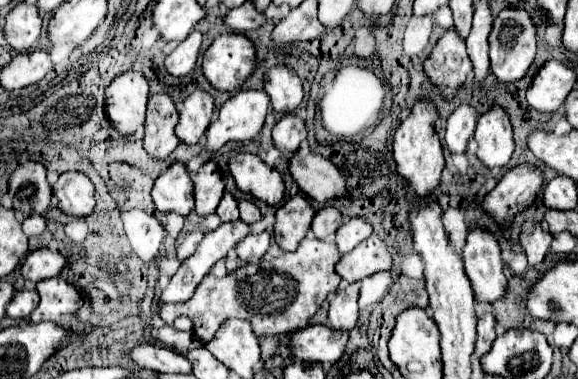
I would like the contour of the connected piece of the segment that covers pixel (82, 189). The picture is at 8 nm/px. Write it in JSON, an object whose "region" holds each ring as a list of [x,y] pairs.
{"region":[[[65,171],[53,185],[53,199],[65,215],[85,217],[95,207],[95,187],[81,171]]]}

